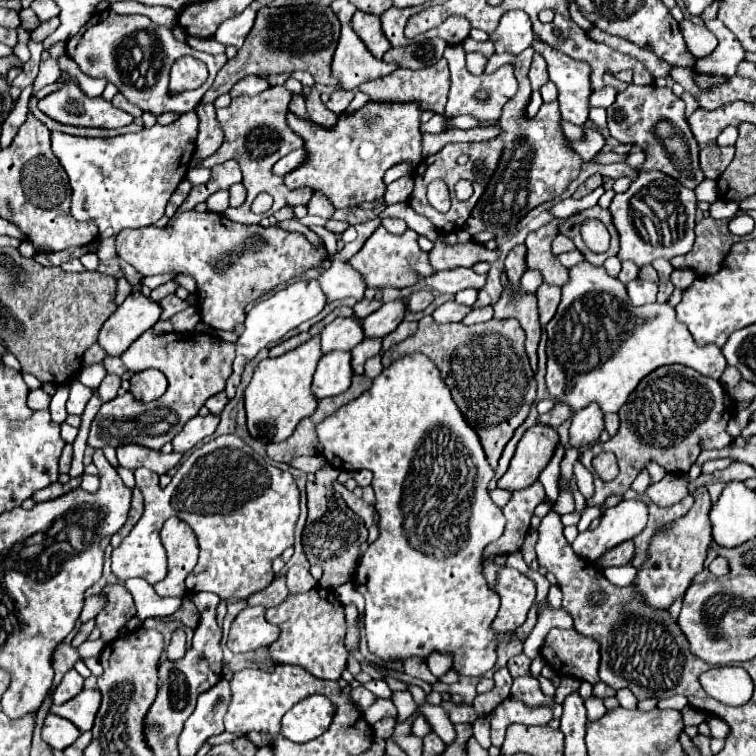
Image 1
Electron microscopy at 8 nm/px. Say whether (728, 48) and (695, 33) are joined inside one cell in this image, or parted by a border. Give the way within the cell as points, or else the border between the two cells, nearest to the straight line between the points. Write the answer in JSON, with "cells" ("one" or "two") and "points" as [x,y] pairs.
{"cells":"two","points":[[696,60],[703,60],[705,57],[709,57],[717,48],[717,36],[711,30],[708,30],[705,23]]}

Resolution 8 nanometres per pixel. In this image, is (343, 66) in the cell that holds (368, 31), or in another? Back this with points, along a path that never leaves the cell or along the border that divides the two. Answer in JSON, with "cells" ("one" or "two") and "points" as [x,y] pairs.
{"cells":"two","points":[[351,23],[354,32],[362,39],[366,48],[376,58],[383,59]]}

